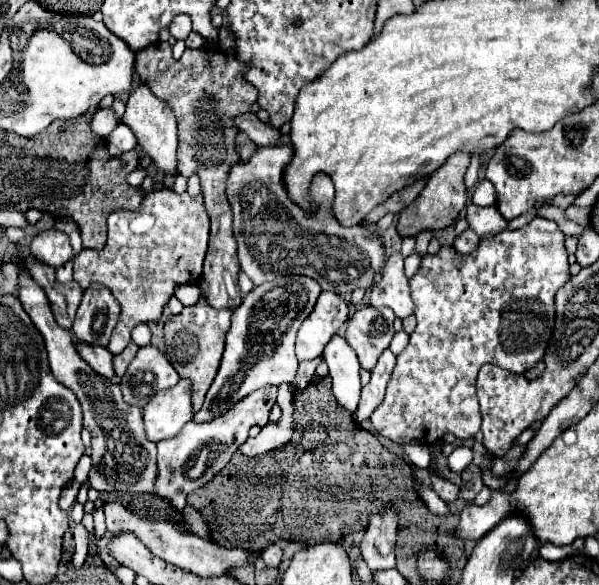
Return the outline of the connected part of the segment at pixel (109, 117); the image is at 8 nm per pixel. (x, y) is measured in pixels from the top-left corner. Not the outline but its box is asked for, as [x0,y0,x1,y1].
[92,107,120,137]

